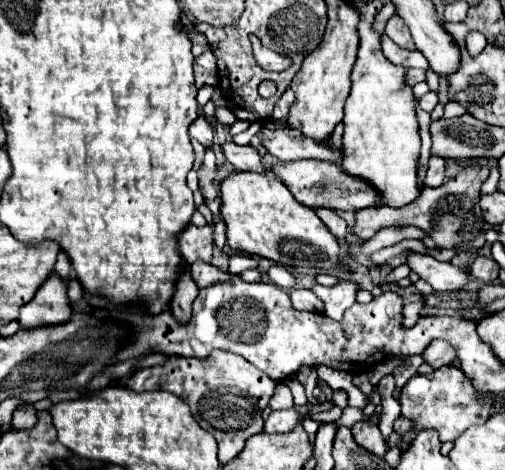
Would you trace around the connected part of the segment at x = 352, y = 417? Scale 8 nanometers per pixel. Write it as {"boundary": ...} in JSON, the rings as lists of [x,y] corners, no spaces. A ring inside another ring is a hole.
{"boundary":[[[347,406],[343,414],[335,423],[338,427],[345,426],[351,428],[357,421],[362,420],[362,410],[355,407]]]}

